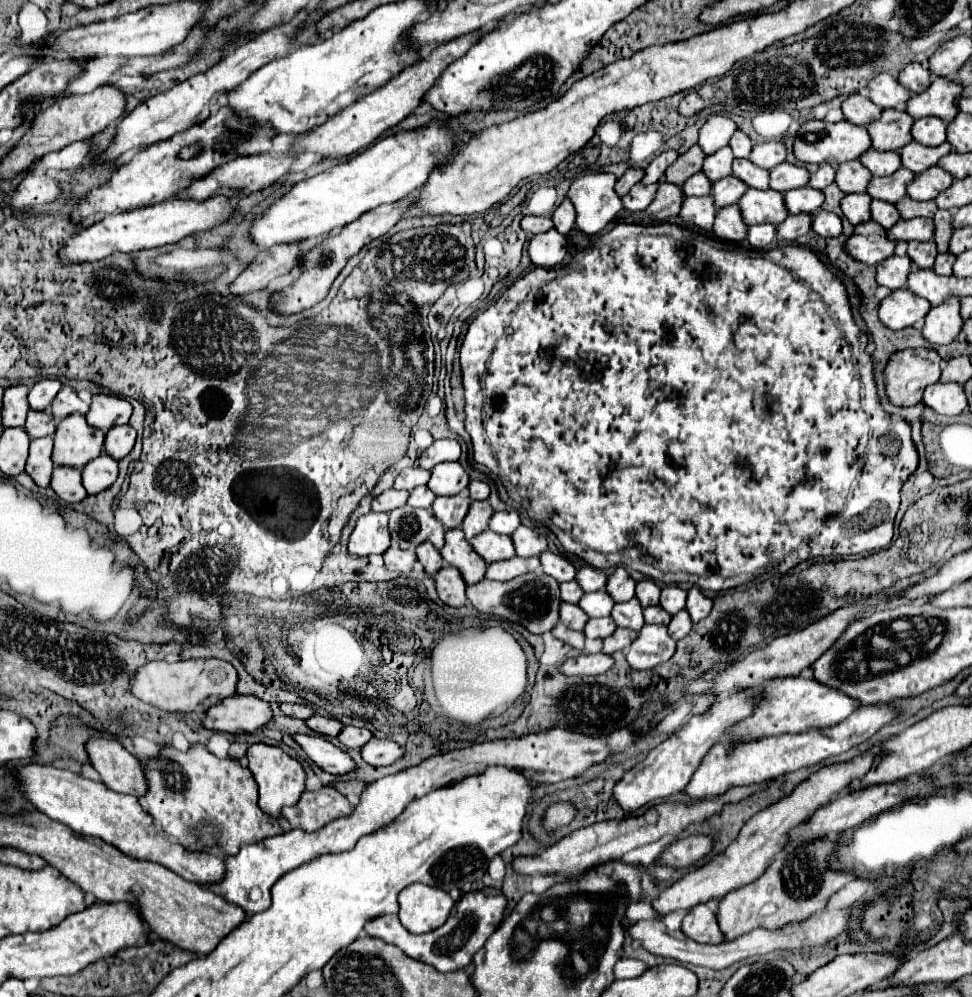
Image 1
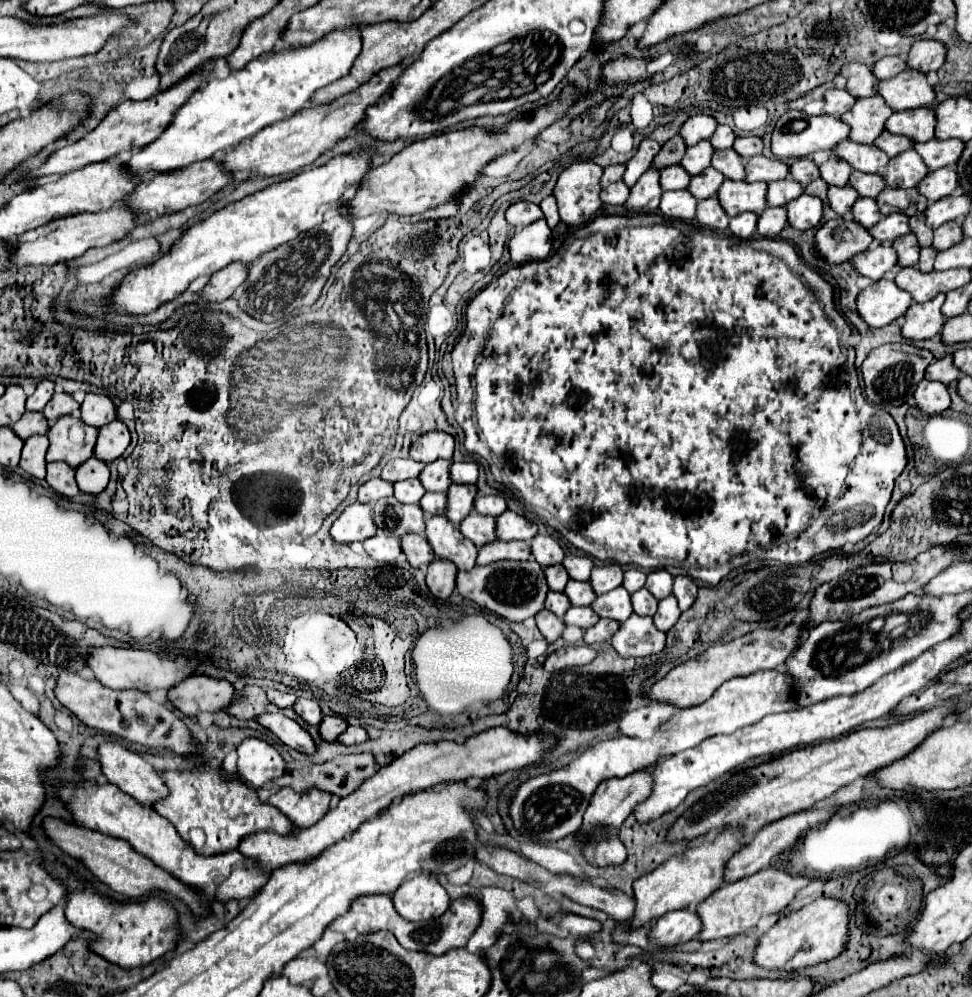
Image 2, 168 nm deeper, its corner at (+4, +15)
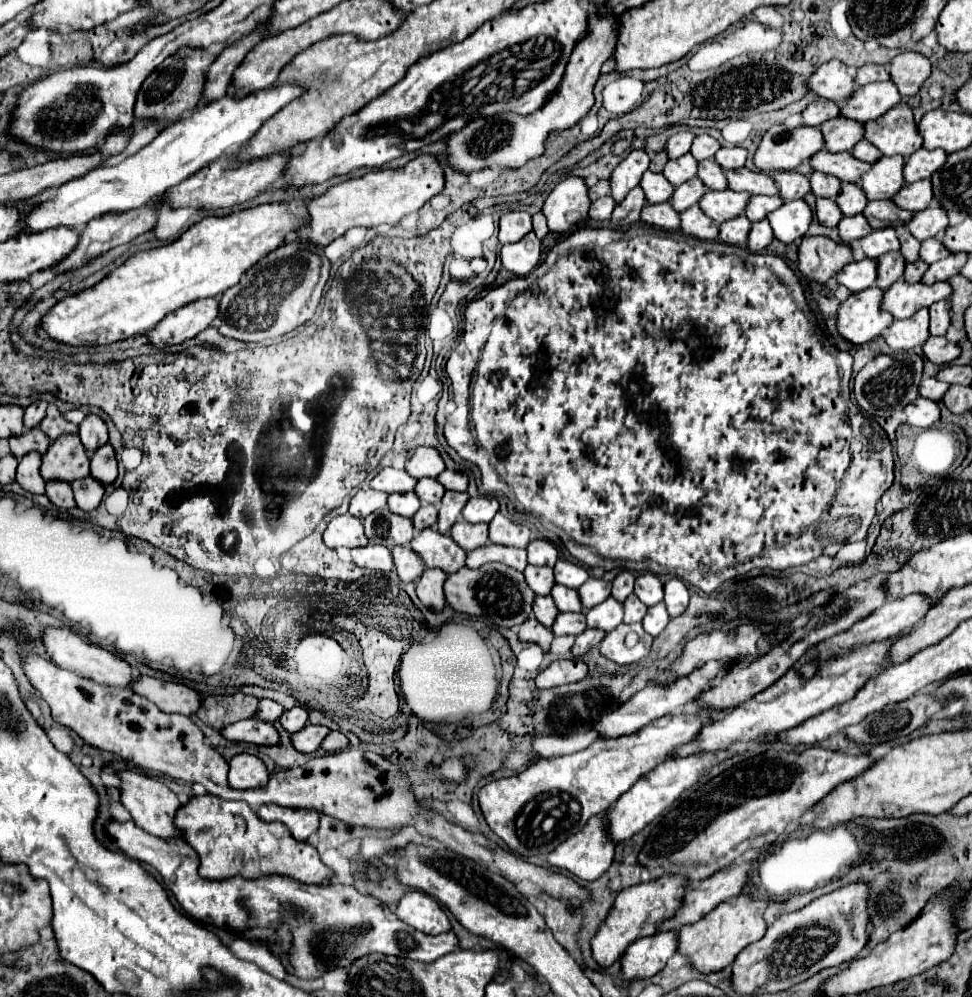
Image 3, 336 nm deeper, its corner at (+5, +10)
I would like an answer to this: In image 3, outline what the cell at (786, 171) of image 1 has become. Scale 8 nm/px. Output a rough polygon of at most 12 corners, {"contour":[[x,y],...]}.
{"contour":[[745,167],[727,171],[727,187],[751,195],[775,195],[767,173]]}

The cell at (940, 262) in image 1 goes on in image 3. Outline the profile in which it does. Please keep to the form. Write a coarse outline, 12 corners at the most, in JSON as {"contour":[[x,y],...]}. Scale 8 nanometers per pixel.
{"contour":[[923,261],[909,263],[903,279],[909,283],[921,281],[929,265]]}

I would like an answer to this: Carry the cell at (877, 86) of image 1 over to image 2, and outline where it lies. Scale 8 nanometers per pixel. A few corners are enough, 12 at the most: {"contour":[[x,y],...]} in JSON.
{"contour":[[846,64],[846,90],[858,98],[876,96],[878,78],[866,64]]}

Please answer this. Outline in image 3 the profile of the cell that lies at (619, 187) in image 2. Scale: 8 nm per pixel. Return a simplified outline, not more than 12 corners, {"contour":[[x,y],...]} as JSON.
{"contour":[[609,195],[593,201],[589,219],[611,219],[615,201]]}

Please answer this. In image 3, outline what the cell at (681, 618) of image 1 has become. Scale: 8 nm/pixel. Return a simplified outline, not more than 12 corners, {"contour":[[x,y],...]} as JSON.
{"contour":[[657,603],[643,617],[643,629],[657,637],[669,623],[667,609]]}

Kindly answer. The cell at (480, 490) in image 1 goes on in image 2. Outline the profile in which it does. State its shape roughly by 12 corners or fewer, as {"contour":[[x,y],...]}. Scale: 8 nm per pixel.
{"contour":[[454,462],[456,484],[476,484],[476,462]]}

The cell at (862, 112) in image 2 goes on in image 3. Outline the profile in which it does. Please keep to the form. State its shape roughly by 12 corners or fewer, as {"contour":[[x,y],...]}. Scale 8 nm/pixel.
{"contour":[[835,117],[821,125],[823,149],[849,151],[863,139],[863,123]]}

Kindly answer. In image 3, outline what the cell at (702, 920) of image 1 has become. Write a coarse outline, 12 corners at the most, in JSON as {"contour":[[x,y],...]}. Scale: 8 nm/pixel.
{"contour":[[675,931],[631,943],[621,979],[657,975],[675,955]]}

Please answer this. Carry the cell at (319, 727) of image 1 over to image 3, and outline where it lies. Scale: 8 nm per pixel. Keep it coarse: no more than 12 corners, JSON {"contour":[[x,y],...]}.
{"contour":[[303,707],[281,713],[279,723],[285,731],[295,733],[307,725]]}

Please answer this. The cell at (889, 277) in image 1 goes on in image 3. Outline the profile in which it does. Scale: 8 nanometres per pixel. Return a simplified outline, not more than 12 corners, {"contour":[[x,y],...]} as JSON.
{"contour":[[871,259],[849,263],[837,273],[837,283],[851,293],[877,281]]}

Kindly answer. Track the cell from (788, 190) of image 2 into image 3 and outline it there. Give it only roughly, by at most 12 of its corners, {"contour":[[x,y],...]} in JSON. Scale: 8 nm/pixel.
{"contour":[[751,197],[745,217],[751,223],[765,219],[783,203],[775,197]]}

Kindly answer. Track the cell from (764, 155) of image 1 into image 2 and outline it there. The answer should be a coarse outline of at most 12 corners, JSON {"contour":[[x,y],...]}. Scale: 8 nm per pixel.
{"contour":[[760,136],[738,138],[734,150],[742,158],[762,154],[764,140]]}

